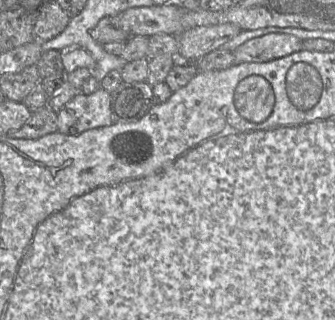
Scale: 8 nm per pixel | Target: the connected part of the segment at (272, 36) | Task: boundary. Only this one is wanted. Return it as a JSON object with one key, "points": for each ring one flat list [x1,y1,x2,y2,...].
{"points":[[269,33,252,38,237,47,234,64,263,63,302,50,302,40,291,34]]}

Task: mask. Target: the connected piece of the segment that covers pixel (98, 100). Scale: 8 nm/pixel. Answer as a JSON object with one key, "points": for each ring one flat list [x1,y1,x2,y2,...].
{"points":[[102,87,89,95,77,93,58,112,58,131,66,135,79,135,112,123,111,95]]}

